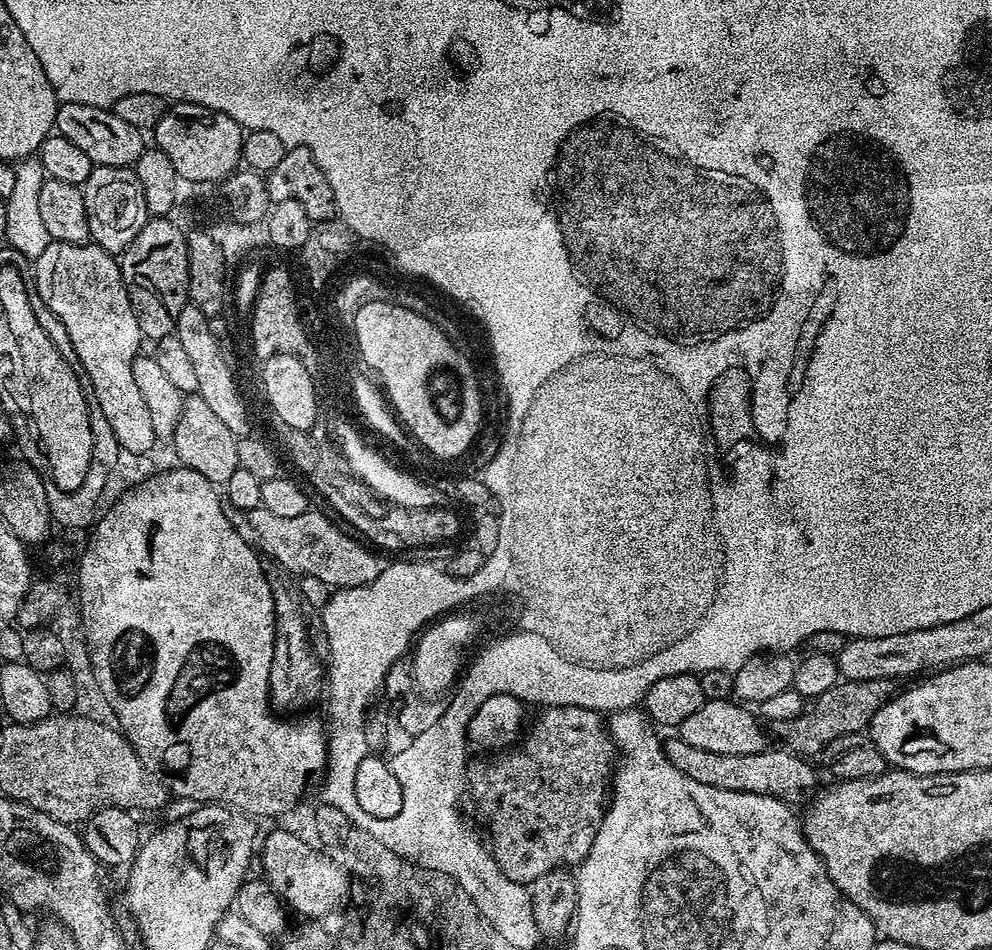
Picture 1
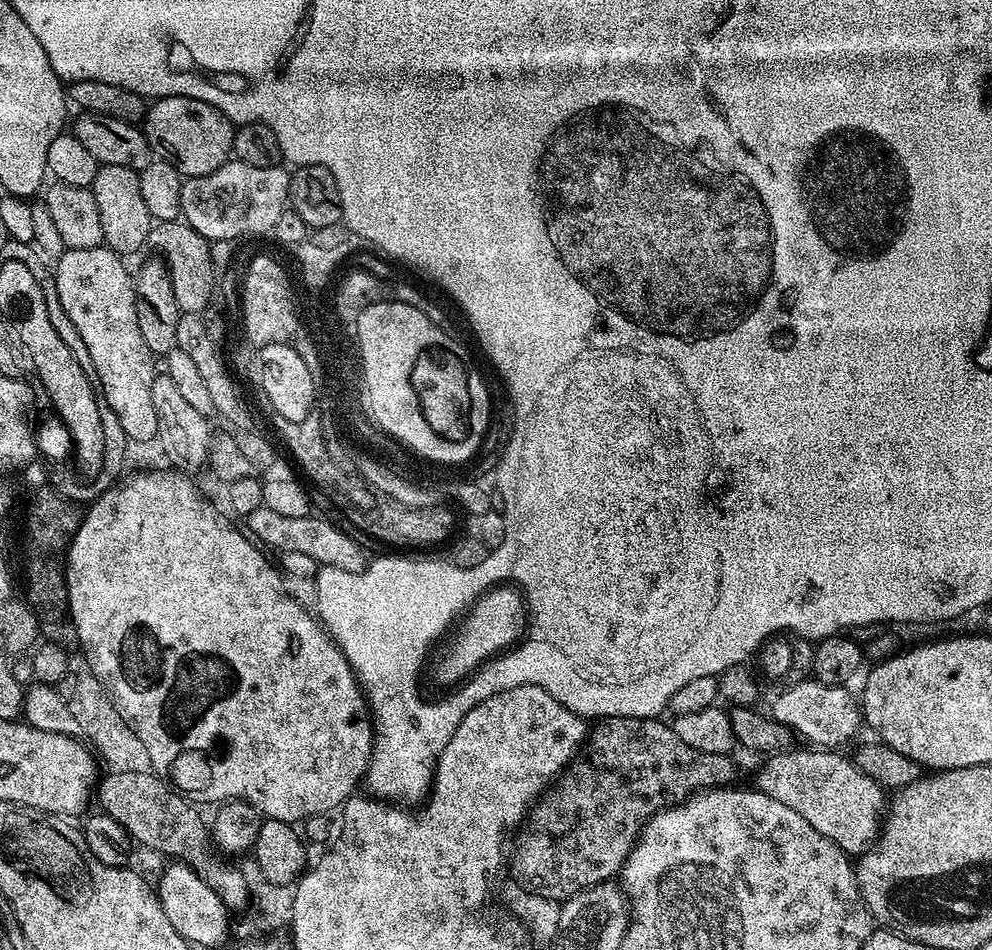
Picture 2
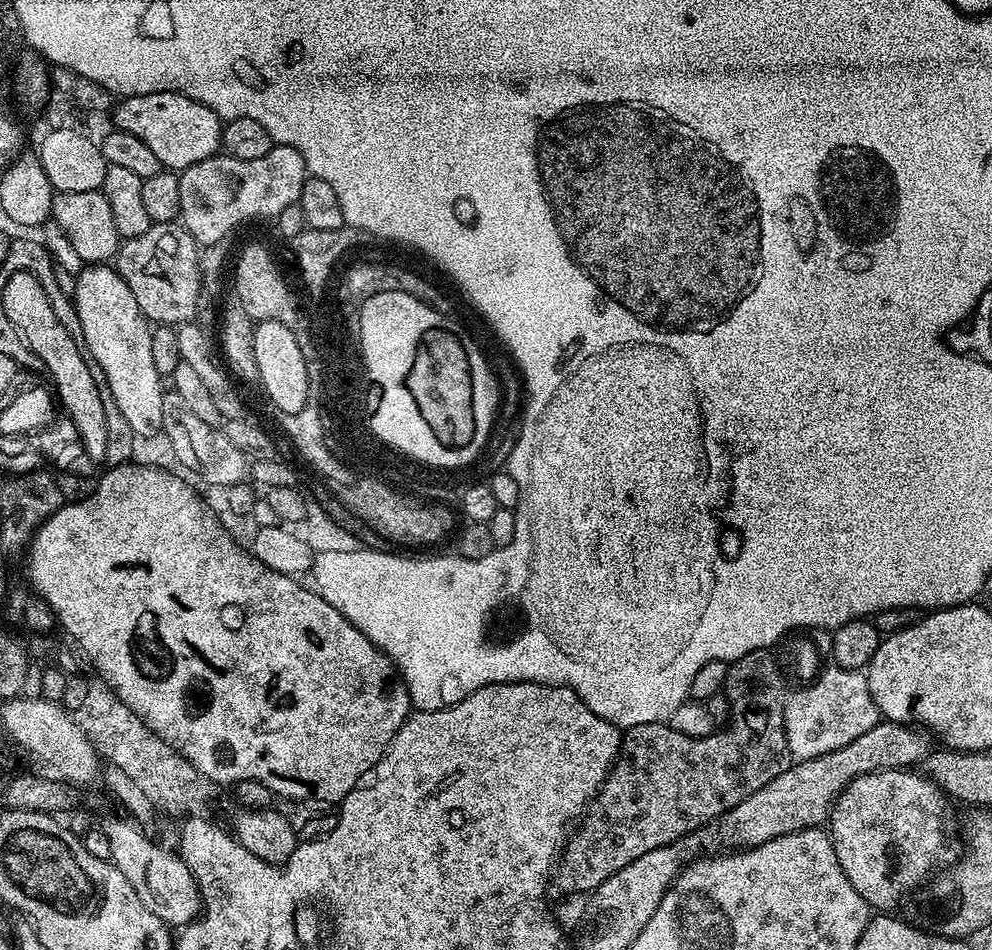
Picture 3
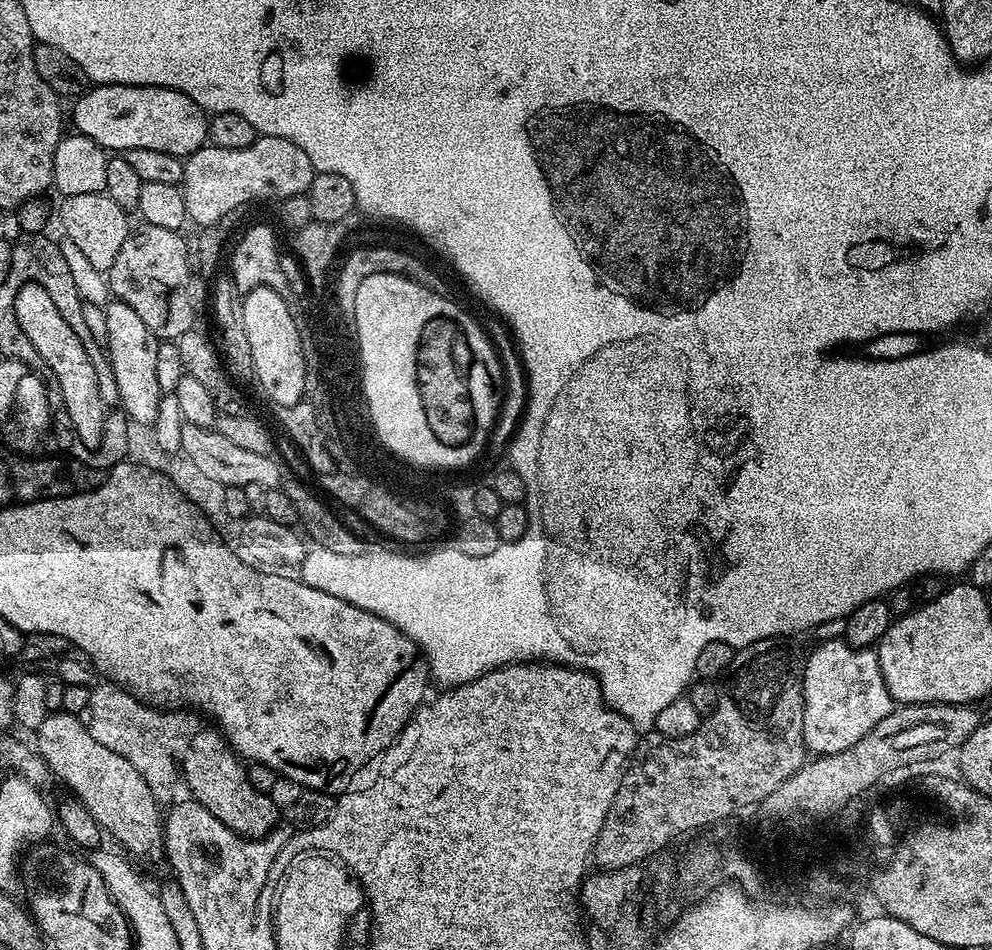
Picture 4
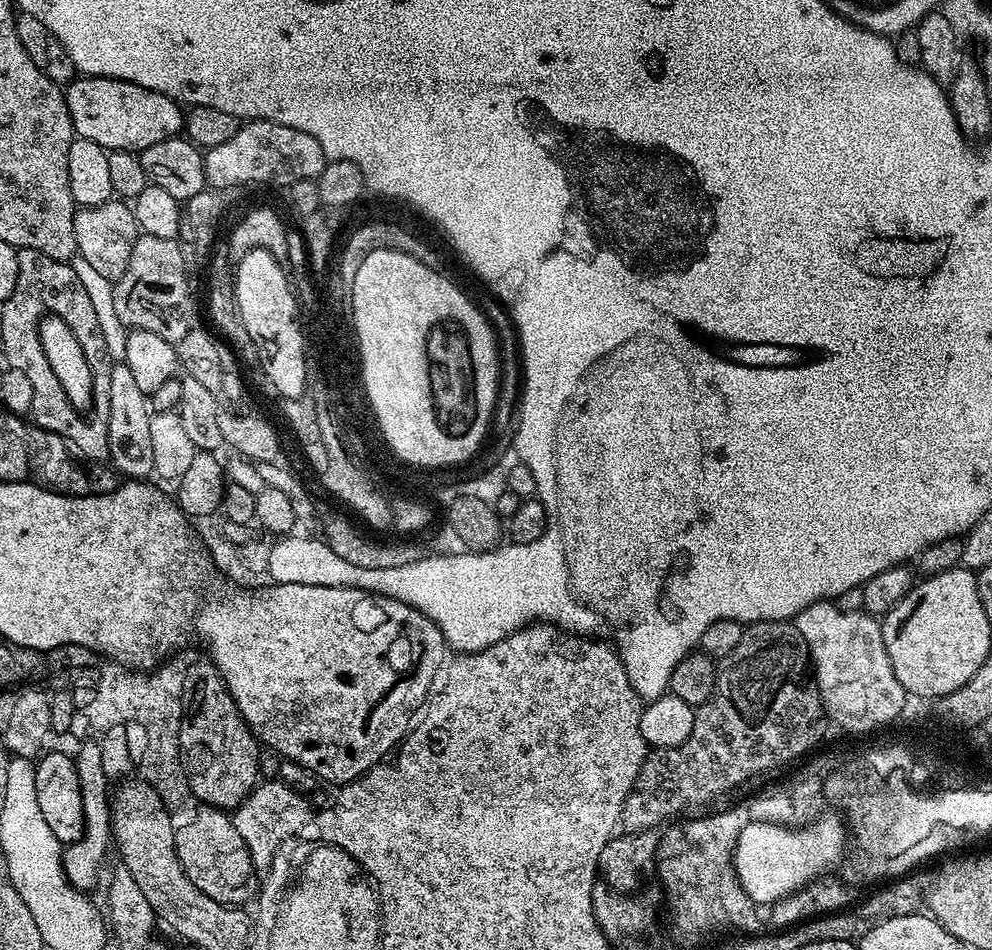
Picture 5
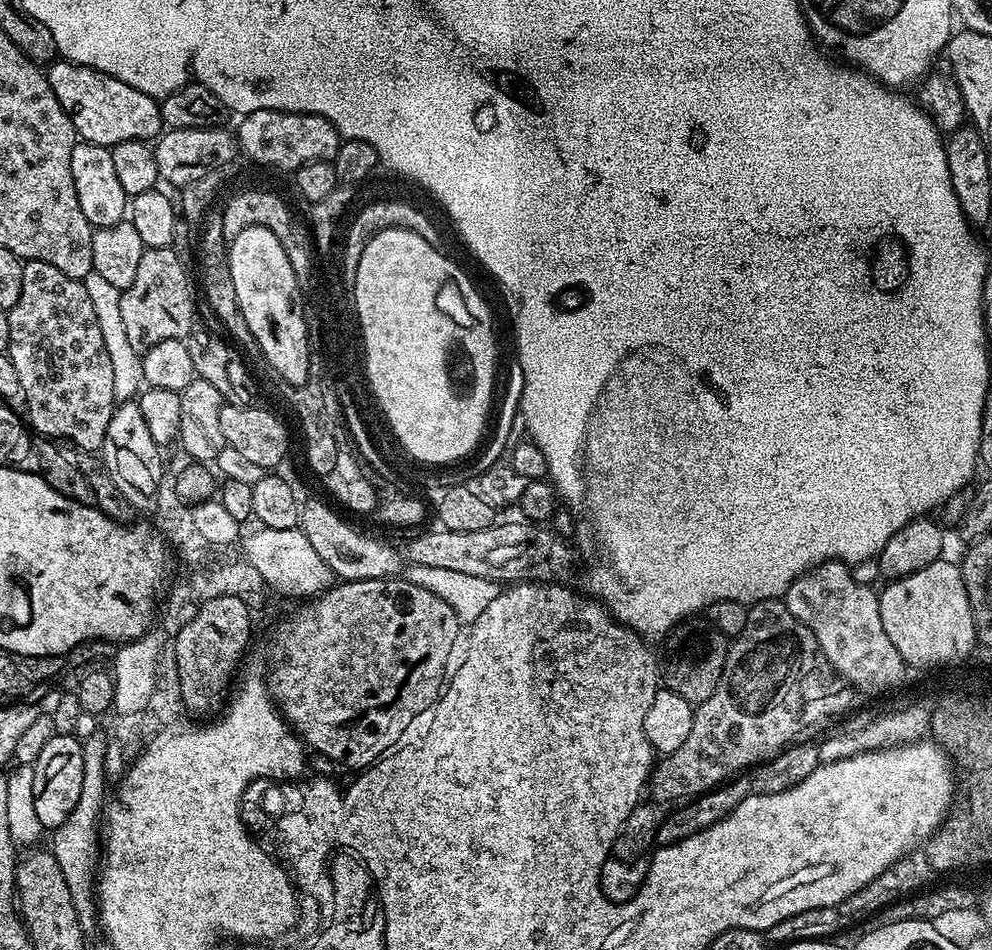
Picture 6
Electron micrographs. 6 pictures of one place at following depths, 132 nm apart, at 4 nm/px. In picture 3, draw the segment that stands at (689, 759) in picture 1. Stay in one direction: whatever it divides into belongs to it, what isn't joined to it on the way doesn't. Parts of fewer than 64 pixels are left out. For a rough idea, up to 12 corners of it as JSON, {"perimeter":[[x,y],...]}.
{"perimeter":[[919,771],[862,774],[830,813],[869,909],[953,859],[949,797]]}

